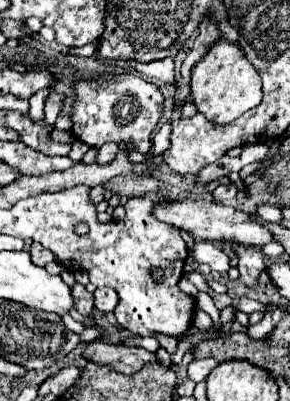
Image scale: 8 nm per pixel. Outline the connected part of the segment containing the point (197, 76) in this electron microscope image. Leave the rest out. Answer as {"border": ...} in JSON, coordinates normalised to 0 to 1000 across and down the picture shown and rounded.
{"border":[[[755,97],[672,157],[659,177],[659,237],[679,272],[721,302],[783,312],[900,257],[900,192],[886,172],[852,152],[845,132],[824,122],[817,107]]]}

